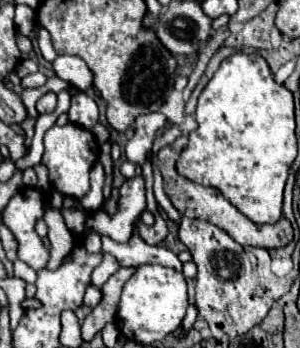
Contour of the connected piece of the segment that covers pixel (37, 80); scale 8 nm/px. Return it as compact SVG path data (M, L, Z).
M38 71L33 73L33 75L23 77L23 79L21 79L21 87L23 87L23 89L27 89L27 87L41 87L45 81L47 81L47 77Z

